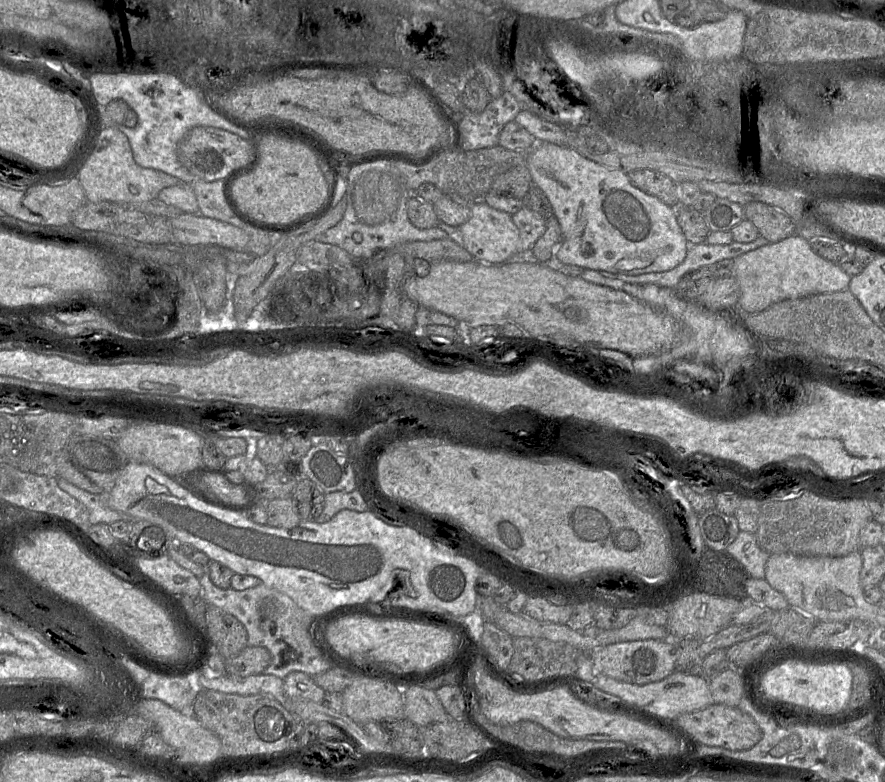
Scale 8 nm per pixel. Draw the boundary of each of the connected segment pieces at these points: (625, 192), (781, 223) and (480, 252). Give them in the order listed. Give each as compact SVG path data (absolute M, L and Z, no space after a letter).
M538 142L528 151L526 166L533 185L544 192L560 224L562 241L555 257L561 263L635 276L671 270L685 259L687 239L677 222L677 210L635 187L626 172L600 165L572 147L548 142Z
M763 202L744 206L744 218L751 221L759 235L770 243L781 241L796 233L796 223L784 212Z
M484 201L472 204L469 219L460 226L462 246L473 256L474 260L484 264L501 264L517 253L519 231L512 215L494 209Z

